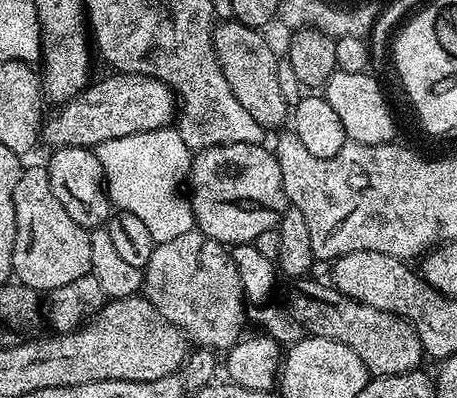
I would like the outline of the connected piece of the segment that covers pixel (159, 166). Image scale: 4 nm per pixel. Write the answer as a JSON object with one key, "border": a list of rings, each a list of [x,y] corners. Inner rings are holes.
{"border":[[[179,128],[131,133],[113,141],[104,141],[95,146],[94,151],[102,163],[108,200],[117,210],[138,215],[158,243],[193,232],[196,220],[191,200],[180,194],[180,184],[185,184],[190,172],[190,150]]]}

